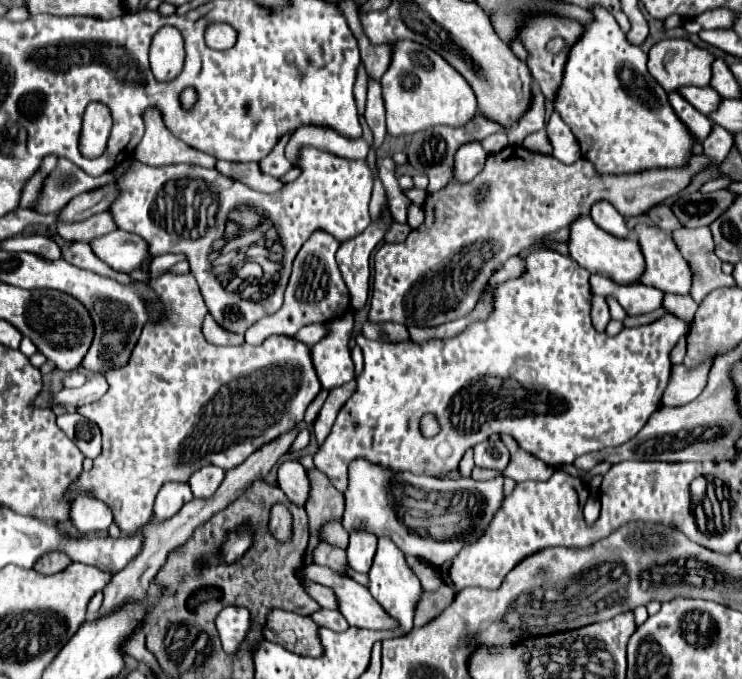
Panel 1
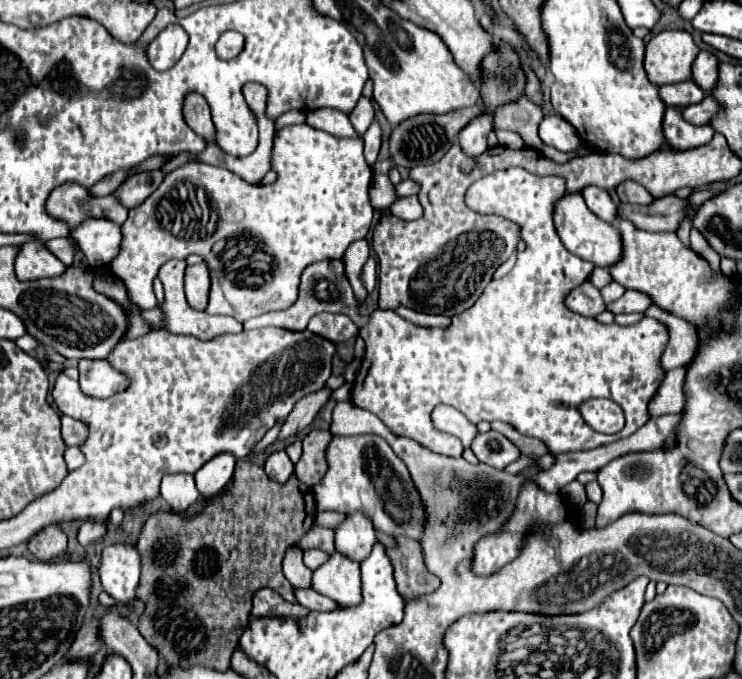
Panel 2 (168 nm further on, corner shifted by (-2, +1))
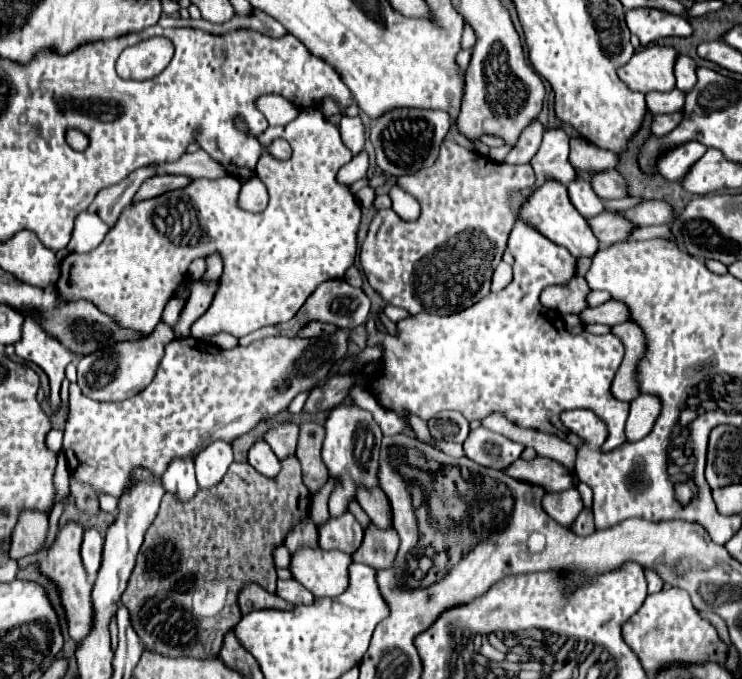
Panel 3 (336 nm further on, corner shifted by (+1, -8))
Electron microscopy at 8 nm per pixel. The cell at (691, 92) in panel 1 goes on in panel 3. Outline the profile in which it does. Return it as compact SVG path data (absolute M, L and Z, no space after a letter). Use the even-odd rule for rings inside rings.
M676 88L670 92L648 92L646 94L646 106L652 114L680 112L682 104L684 104L684 92L678 92Z

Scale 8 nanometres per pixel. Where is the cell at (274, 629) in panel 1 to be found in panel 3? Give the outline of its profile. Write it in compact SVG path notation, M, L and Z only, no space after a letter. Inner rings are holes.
M248 584L244 590L238 594L238 604L242 614L248 614L252 610L264 610L264 608L274 608L274 610L292 610L294 606L286 600L282 600L276 594L266 592L258 584Z

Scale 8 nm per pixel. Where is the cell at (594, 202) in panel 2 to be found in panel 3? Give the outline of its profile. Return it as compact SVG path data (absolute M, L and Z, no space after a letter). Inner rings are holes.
M576 178L570 182L570 200L574 204L574 208L584 216L584 218L590 218L590 216L596 216L600 212L604 212L604 206L600 202L600 198L594 194L590 182L582 180L582 178Z

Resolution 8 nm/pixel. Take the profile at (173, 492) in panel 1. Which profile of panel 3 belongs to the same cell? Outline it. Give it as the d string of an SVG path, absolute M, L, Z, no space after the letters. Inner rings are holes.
M178 458L170 462L170 468L162 474L162 484L166 492L178 494L182 502L190 500L198 492L196 476L194 476L194 458Z

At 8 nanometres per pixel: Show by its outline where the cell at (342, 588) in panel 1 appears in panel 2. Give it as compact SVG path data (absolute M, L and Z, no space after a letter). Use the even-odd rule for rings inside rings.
M333 553L327 563L313 571L313 589L333 599L339 607L355 607L361 603L359 563Z

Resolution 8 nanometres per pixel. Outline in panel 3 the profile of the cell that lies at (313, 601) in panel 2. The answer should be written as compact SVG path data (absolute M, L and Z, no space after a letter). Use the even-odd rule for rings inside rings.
M278 580L278 586L276 586L276 594L288 602L292 602L294 606L300 606L300 604L312 604L314 602L314 594L304 588L302 584L298 584L296 580Z

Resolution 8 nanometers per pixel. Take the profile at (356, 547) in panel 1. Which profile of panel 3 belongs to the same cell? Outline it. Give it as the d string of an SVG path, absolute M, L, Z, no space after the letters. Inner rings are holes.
M344 512L338 518L330 516L318 526L318 546L322 550L340 550L352 554L362 544L362 536L364 530L350 512Z

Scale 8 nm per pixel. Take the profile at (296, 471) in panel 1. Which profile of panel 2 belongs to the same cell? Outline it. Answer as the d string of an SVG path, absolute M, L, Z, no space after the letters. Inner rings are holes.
M285 451L273 453L265 463L265 473L269 475L269 479L273 479L277 483L289 481L293 471L295 471L295 465L293 465L293 461L289 459L289 455Z

